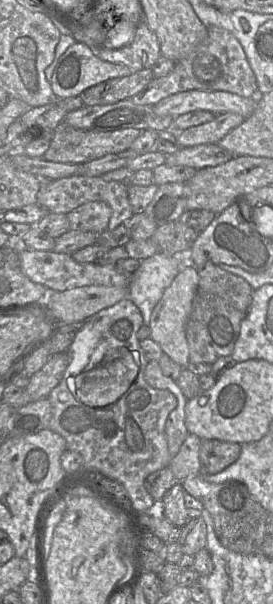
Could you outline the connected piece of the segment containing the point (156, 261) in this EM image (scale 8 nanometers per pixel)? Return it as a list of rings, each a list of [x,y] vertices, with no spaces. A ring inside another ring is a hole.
[[[158,252],[141,260],[139,268],[130,276],[129,298],[140,309],[144,324],[150,325],[153,309],[184,263],[190,263],[188,254]]]

